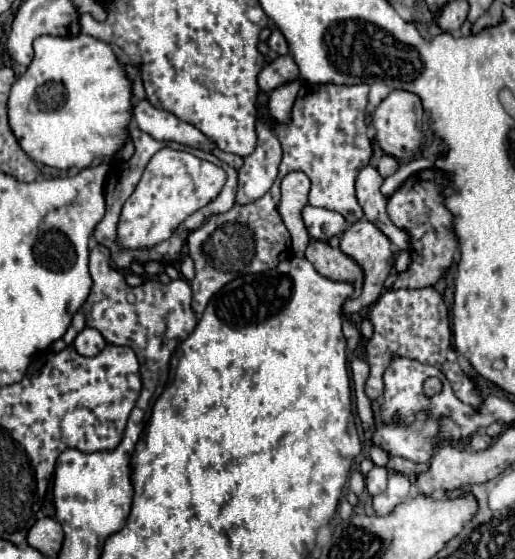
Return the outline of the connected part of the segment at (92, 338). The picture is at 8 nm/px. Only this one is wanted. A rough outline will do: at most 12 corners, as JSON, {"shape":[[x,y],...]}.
{"shape":[[85,327],[75,337],[75,351],[97,355],[107,341],[97,329]]}

